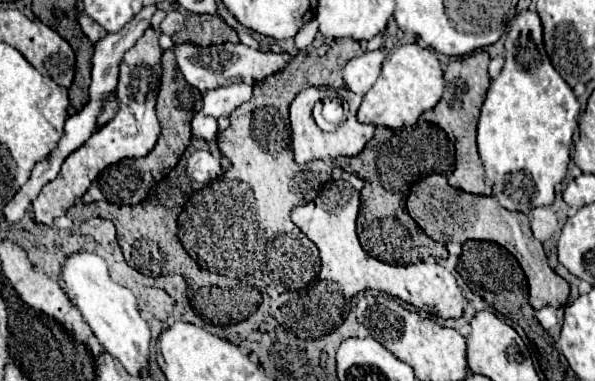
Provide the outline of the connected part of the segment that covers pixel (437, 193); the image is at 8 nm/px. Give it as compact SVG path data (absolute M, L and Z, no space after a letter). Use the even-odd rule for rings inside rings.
M431 174L411 188L407 196L407 212L423 228L423 232L427 232L427 236L431 236L435 242L447 244L447 242L467 242L467 240L489 240L507 248L519 260L527 276L529 304L535 310L545 306L561 308L567 304L569 284L549 268L541 248L542 243L539 244L539 248L533 248L537 244L531 238L533 233L528 217L521 212L505 210L495 196L467 194L463 190L451 188L445 176ZM525 226L527 226L527 232L525 232Z

